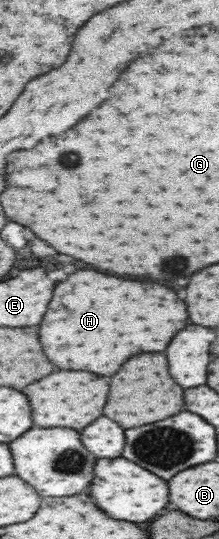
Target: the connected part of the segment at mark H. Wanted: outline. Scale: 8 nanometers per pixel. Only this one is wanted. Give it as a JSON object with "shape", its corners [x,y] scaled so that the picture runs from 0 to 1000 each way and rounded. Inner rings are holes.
{"shape":[[[429,501],[320,508],[247,534],[219,579],[183,597],[201,657],[283,686],[402,686],[457,698],[521,698],[612,657],[740,653],[795,620],[858,601],[849,564],[795,542],[836,532],[790,521],[753,529],[767,534],[703,523],[557,523]]]}

